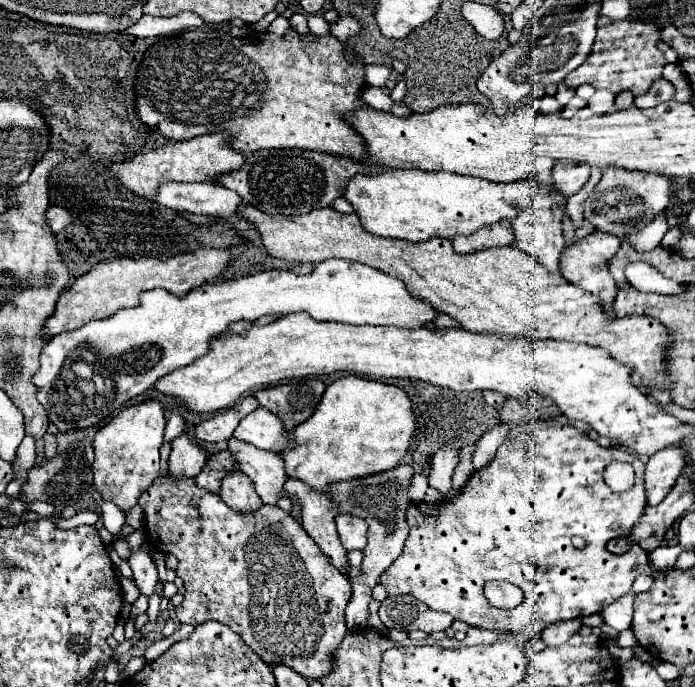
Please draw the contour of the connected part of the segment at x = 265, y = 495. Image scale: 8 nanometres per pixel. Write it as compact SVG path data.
M227 440L231 454L237 456L239 470L245 472L253 484L255 492L263 504L275 506L283 494L283 484L287 480L283 460L279 454L267 454L261 448L245 444L241 440Z

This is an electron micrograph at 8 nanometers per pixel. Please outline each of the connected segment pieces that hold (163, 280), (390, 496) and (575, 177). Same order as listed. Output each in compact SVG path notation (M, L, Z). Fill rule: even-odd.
M235 246L235 248L227 248L227 250L199 248L197 252L177 254L169 260L165 260L165 262L161 262L159 258L139 258L139 260L113 258L113 260L103 260L97 266L93 266L89 272L79 276L75 280L75 284L59 296L55 312L53 312L51 318L47 318L41 336L45 340L51 340L57 334L73 332L73 330L81 328L83 324L87 324L91 320L111 316L117 308L137 304L139 294L145 292L145 290L165 288L165 290L169 290L177 296L183 296L189 290L201 286L203 282L219 276L227 268L229 260L241 256L243 250L245 250L245 246Z
M401 464L401 466L395 466L393 470L387 470L383 474L373 474L367 478L337 482L337 484L333 484L333 488L329 488L329 496L337 500L339 512L351 512L353 515L361 516L368 524L367 544L363 549L361 574L357 578L351 578L353 598L345 610L349 630L367 628L367 606L371 600L371 590L377 586L379 576L403 552L403 544L405 544L407 534L409 534L409 526L405 520L405 508L411 502L409 494L407 494L407 486L409 486L411 476L413 476L413 466Z
M561 160L553 168L553 182L567 198L577 194L589 180L589 166L575 160Z

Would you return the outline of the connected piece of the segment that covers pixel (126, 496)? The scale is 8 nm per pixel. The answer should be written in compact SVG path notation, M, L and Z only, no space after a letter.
M149 400L137 406L125 408L107 426L103 426L93 440L93 478L95 488L103 500L115 502L121 510L129 510L137 504L139 496L159 476L159 448L163 444L165 412L157 400Z

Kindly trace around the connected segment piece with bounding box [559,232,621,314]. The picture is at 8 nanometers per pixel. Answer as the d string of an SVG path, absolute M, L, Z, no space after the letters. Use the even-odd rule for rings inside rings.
M591 232L585 238L579 238L575 244L567 246L561 252L561 260L559 260L559 270L561 274L571 282L577 284L579 288L585 288L589 292L593 292L595 296L601 298L603 308L607 314L613 314L613 298L617 294L617 284L609 274L609 260L617 254L621 246L621 240L613 234L605 234L605 232Z

